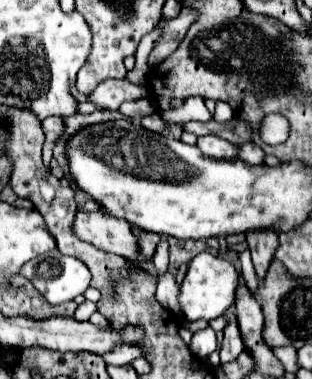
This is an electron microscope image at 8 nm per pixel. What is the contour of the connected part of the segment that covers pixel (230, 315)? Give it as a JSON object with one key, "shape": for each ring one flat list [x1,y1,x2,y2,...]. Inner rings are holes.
{"shape":[[226,310,224,316,226,316,228,324,224,328,224,340,222,340,222,346,220,346,220,360,222,362,230,362,244,350,244,344,242,344,240,332,238,332,234,310]]}

